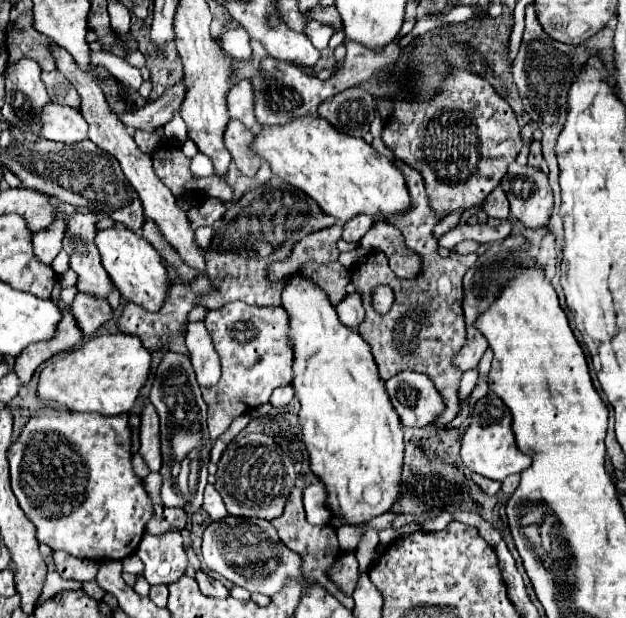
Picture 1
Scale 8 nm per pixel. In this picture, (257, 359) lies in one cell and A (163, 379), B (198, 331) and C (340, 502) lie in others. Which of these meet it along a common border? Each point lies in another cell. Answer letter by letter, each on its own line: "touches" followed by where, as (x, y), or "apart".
A: touches (206, 415)
B: touches (217, 355)
C: touches (290, 342)

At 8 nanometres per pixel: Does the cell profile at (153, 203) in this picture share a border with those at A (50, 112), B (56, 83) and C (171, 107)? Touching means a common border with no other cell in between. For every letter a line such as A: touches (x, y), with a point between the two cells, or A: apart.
A: touches (85, 120)
B: touches (72, 85)
C: touches (124, 126)

